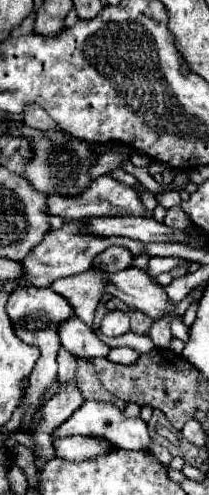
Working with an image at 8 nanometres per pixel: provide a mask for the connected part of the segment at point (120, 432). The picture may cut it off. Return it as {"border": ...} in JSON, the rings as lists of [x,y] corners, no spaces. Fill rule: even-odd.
{"border":[[[85,401],[67,421],[63,421],[57,429],[53,439],[57,437],[71,437],[71,435],[99,435],[109,439],[119,449],[149,449],[149,433],[147,423],[143,419],[127,419],[123,417],[123,411],[119,411],[111,403],[99,403],[99,401]]]}

